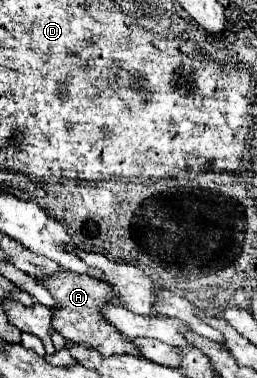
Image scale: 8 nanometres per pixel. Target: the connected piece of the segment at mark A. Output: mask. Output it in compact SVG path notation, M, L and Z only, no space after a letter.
M55 272L49 274L41 280L37 280L39 286L47 288L51 292L51 296L57 300L57 306L53 308L53 328L69 342L73 344L83 344L89 348L99 350L103 356L113 356L113 354L135 354L139 356L139 352L133 348L133 344L115 328L111 328L111 324L107 324L105 320L101 320L99 306L103 304L111 304L111 288L107 288L107 284L103 284L103 280L91 278L91 276L81 276L75 272Z

